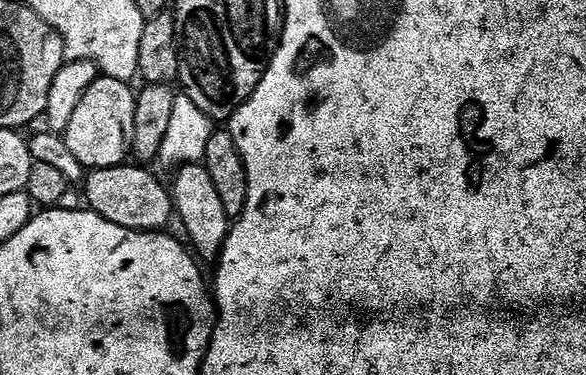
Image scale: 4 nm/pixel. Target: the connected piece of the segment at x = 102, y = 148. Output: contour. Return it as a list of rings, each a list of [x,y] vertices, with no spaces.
[[[99,75],[95,83],[87,87],[83,99],[79,99],[79,107],[75,107],[75,115],[71,115],[71,123],[67,123],[63,136],[71,155],[79,159],[86,171],[115,167],[130,160],[137,102],[133,87],[130,82]]]

